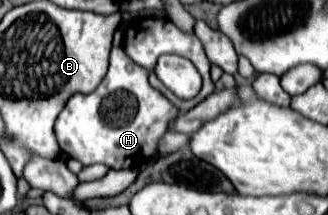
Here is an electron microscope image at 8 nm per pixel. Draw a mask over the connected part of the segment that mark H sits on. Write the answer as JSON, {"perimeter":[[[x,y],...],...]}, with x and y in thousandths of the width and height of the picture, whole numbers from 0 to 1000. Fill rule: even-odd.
{"perimeter":[[[341,219],[335,312],[280,433],[213,451],[171,563],[171,637],[201,721],[256,767],[317,758],[335,786],[421,777],[427,749],[470,730],[482,637],[512,609],[512,572],[543,507],[494,433],[457,405],[451,330],[396,284],[372,219]]]}

